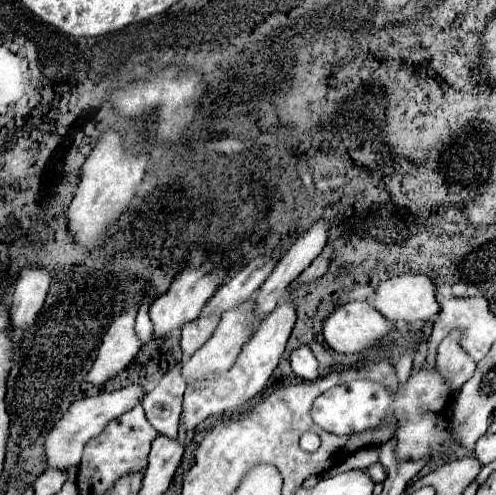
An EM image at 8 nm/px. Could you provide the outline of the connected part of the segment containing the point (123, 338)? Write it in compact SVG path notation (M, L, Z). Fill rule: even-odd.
M132 303L126 309L122 309L120 315L114 317L98 349L98 357L86 377L88 383L102 385L104 381L120 373L136 357L142 345L134 331L136 313L138 313L138 303Z

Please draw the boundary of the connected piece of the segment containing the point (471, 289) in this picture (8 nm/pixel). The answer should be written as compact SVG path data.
M454 283L452 285L452 295L454 297L478 297L480 291L474 285L468 285L468 283Z

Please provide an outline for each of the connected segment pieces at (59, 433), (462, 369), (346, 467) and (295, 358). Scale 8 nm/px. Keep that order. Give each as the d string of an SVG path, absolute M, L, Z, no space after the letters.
M132 385L132 387L124 387L120 391L100 393L96 397L84 397L80 401L74 401L64 411L64 415L54 423L50 433L46 435L44 451L50 461L50 467L52 469L68 469L72 465L78 465L80 457L82 457L82 447L88 443L88 439L98 435L106 427L106 423L110 423L114 417L118 417L118 415L130 411L134 405L138 405L142 401L142 397L144 397L142 387Z
M450 331L448 337L438 345L436 365L444 373L452 391L458 391L476 371L474 359L460 345L462 331Z
M379 446L370 447L368 449L358 450L356 453L350 455L347 460L340 465L340 467L334 467L330 469L330 473L340 473L340 471L349 471L355 468L368 467L378 462Z
M302 345L290 353L290 365L292 365L292 371L302 379L318 377L318 361L306 345Z

